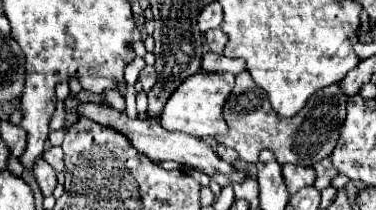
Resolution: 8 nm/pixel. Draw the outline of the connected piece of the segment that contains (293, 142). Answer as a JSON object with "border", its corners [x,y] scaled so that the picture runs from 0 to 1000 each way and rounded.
{"border":[[[641,343],[625,371],[625,419],[609,448],[593,514],[593,562],[609,600],[609,638],[582,648],[577,676],[604,705],[620,705],[636,733],[636,752],[652,762],[657,781],[678,781],[694,714],[721,714],[747,790],[753,781],[832,790],[864,743],[875,743],[880,714],[891,705],[912,562],[918,562],[918,486],[923,486],[923,457],[891,400],[848,429],[816,486],[816,505],[779,562],[742,562],[721,524],[721,495],[705,467],[705,438],[694,438],[678,410],[662,352]]]}

